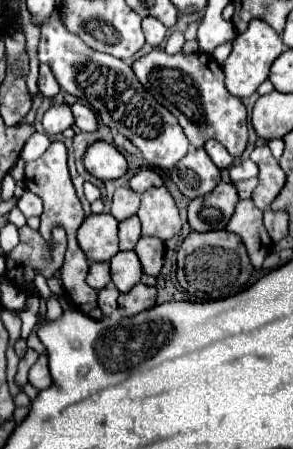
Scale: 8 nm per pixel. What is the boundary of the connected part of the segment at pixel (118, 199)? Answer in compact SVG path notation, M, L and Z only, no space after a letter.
M120 187L116 189L114 197L112 197L112 207L110 213L118 219L124 221L128 217L132 217L140 207L140 195L136 191L132 191L130 187Z

